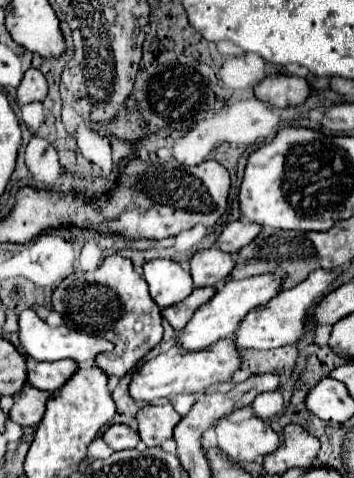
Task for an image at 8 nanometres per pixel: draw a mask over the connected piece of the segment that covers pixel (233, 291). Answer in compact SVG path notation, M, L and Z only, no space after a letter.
M257 275L257 277L249 277L249 279L227 281L223 287L217 289L217 293L215 293L215 297L211 297L211 301L207 301L193 313L191 321L187 321L183 331L179 331L179 335L175 337L175 343L181 345L185 351L197 351L197 349L207 349L209 345L213 345L219 339L231 337L237 331L241 319L253 307L259 307L259 305L267 303L271 297L275 297L277 291L279 291L277 275Z

